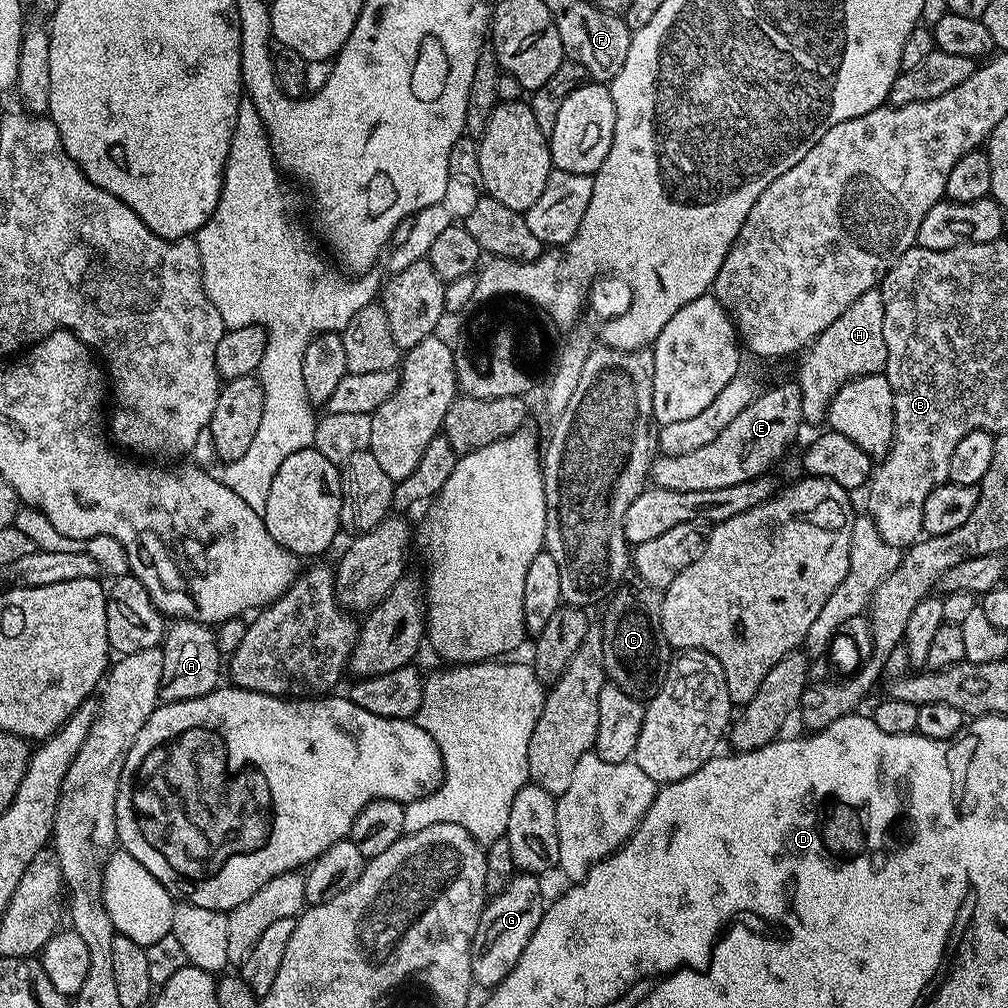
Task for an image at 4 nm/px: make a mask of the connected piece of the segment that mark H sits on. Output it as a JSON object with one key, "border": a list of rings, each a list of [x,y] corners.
{"border":[[[874,287],[866,290],[866,294],[855,300],[842,314],[842,318],[838,318],[838,322],[830,322],[830,326],[826,326],[826,330],[822,330],[822,334],[808,345],[798,376],[805,425],[823,425],[827,421],[830,402],[846,382],[859,376],[884,372],[888,355],[886,338],[882,335],[883,321],[882,294],[879,287]]]}

